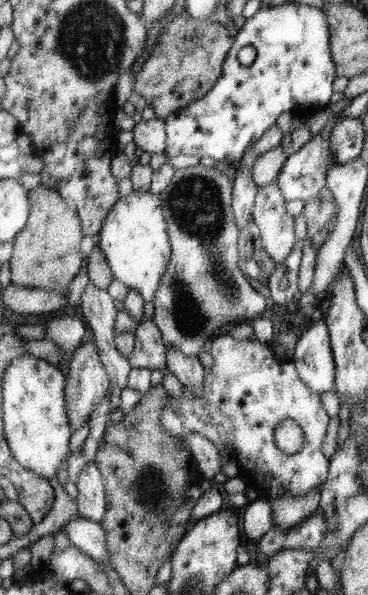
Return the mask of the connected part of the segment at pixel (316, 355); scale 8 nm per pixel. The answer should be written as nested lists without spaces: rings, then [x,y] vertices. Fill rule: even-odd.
[[[324,317],[308,323],[293,350],[292,360],[298,375],[315,393],[334,390],[337,382],[337,366],[334,365],[330,331]]]

